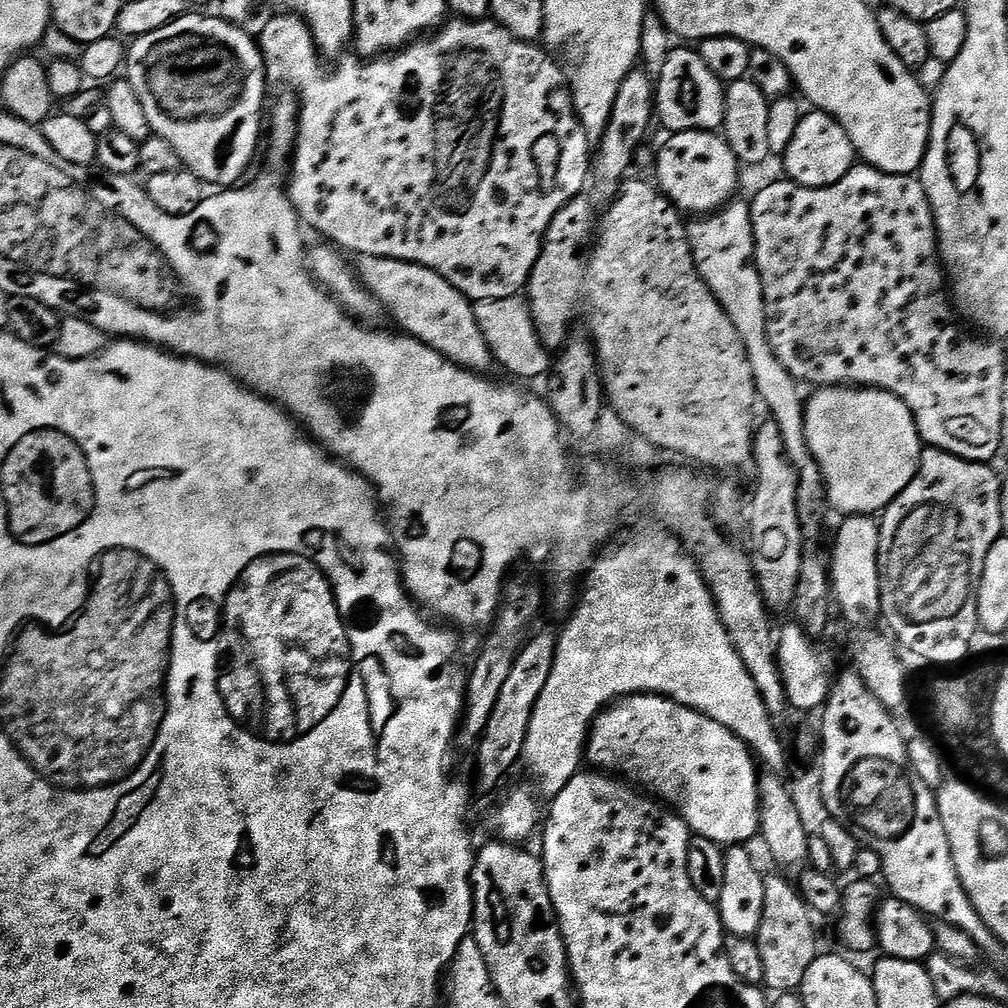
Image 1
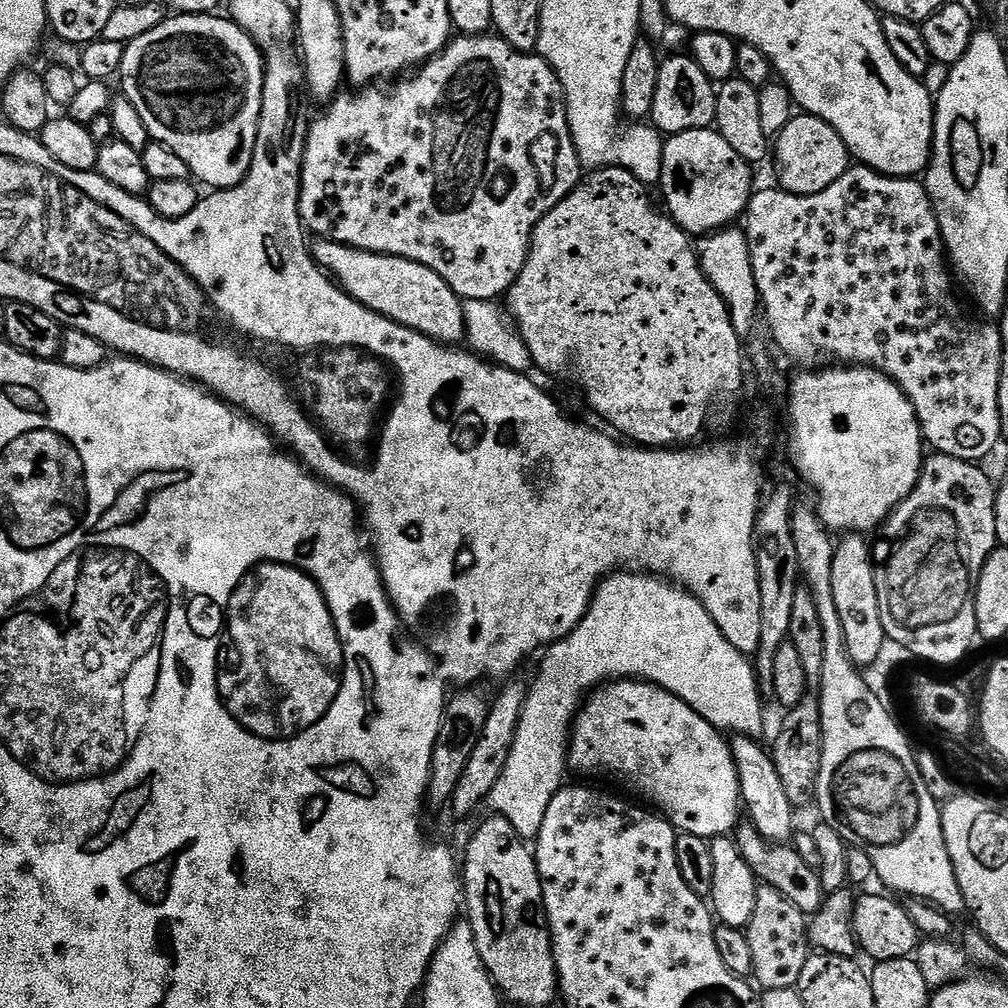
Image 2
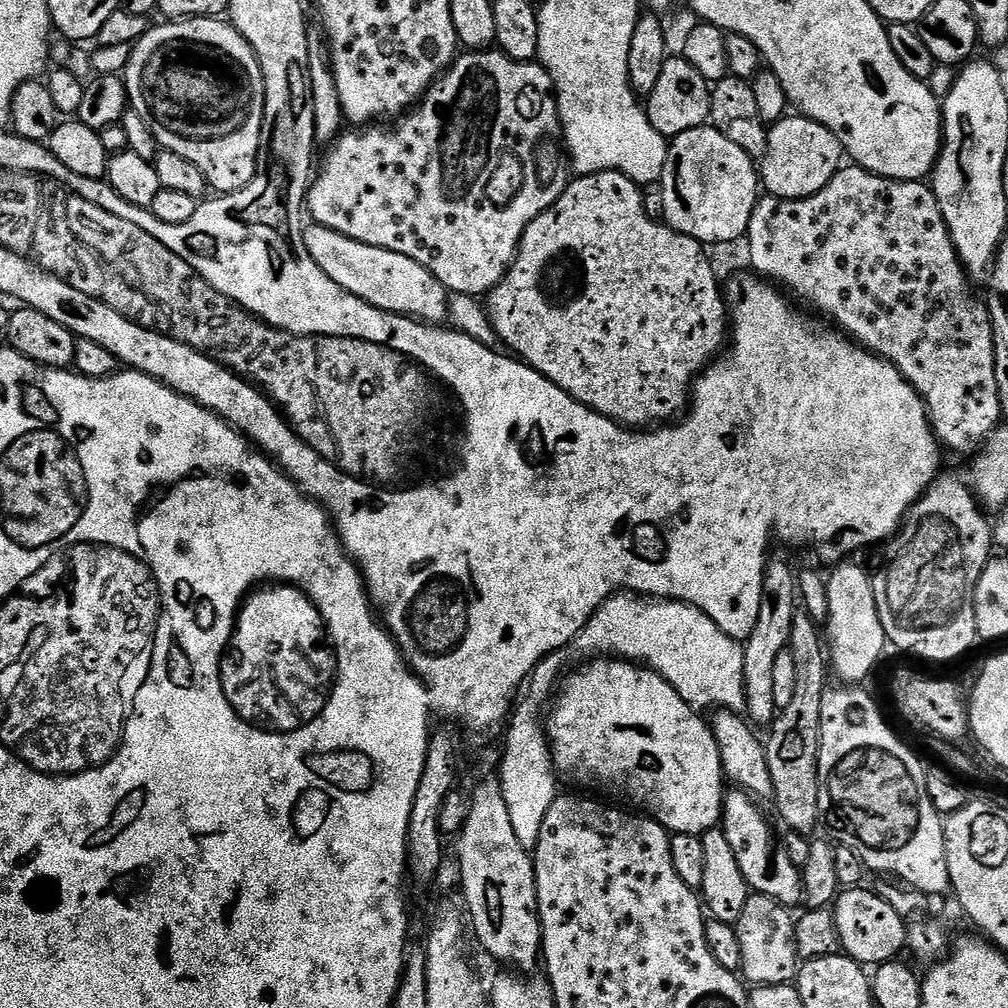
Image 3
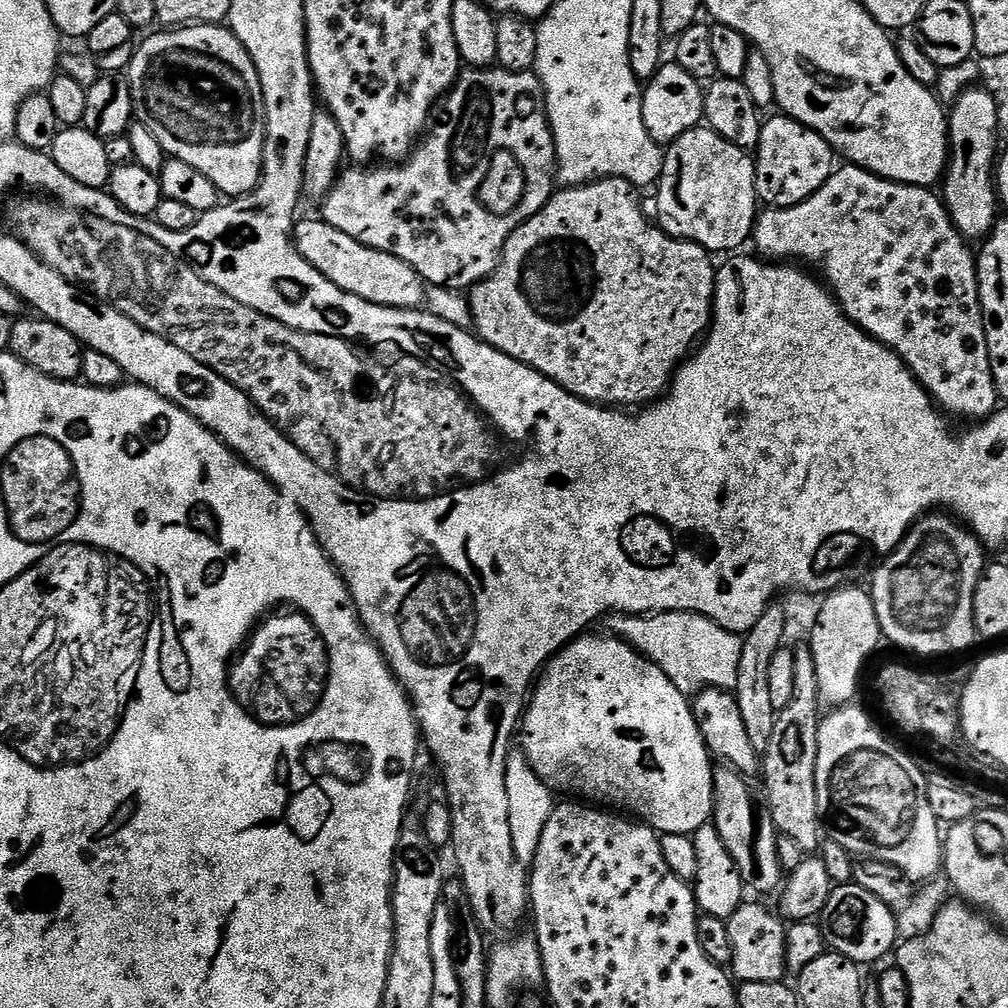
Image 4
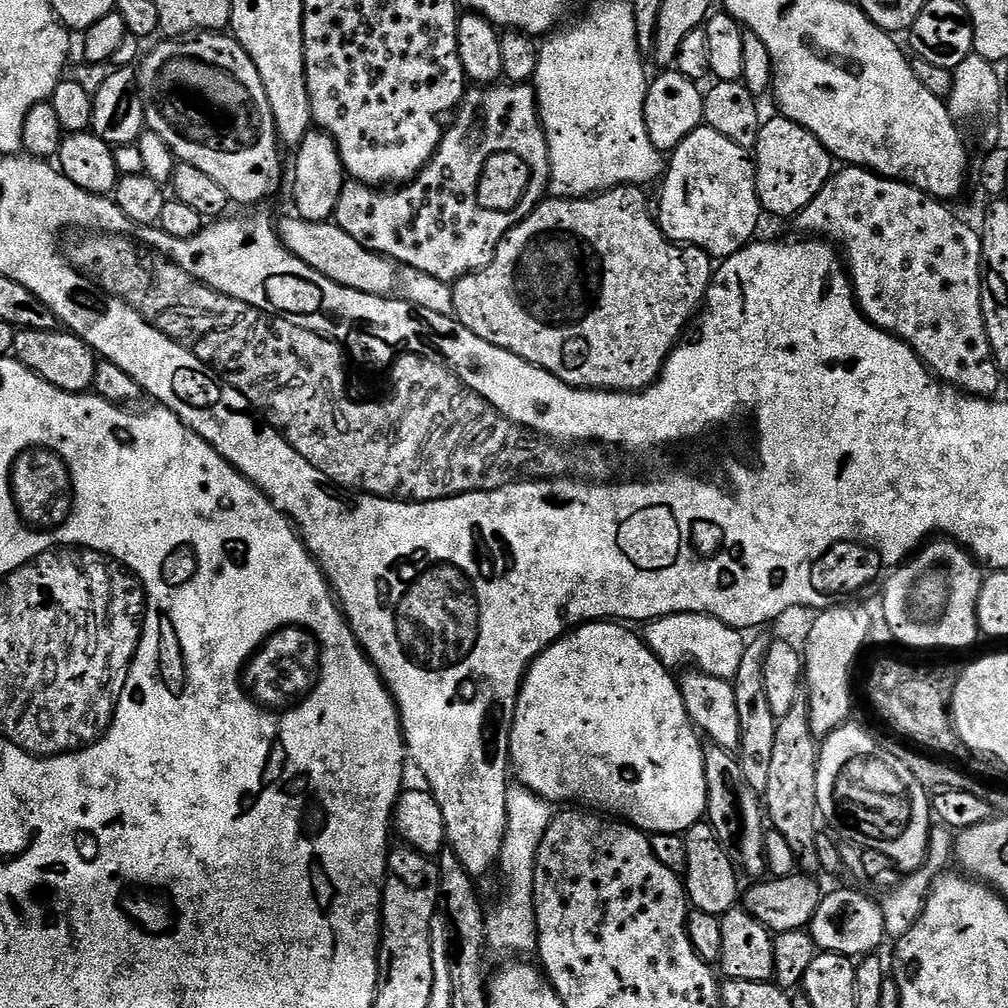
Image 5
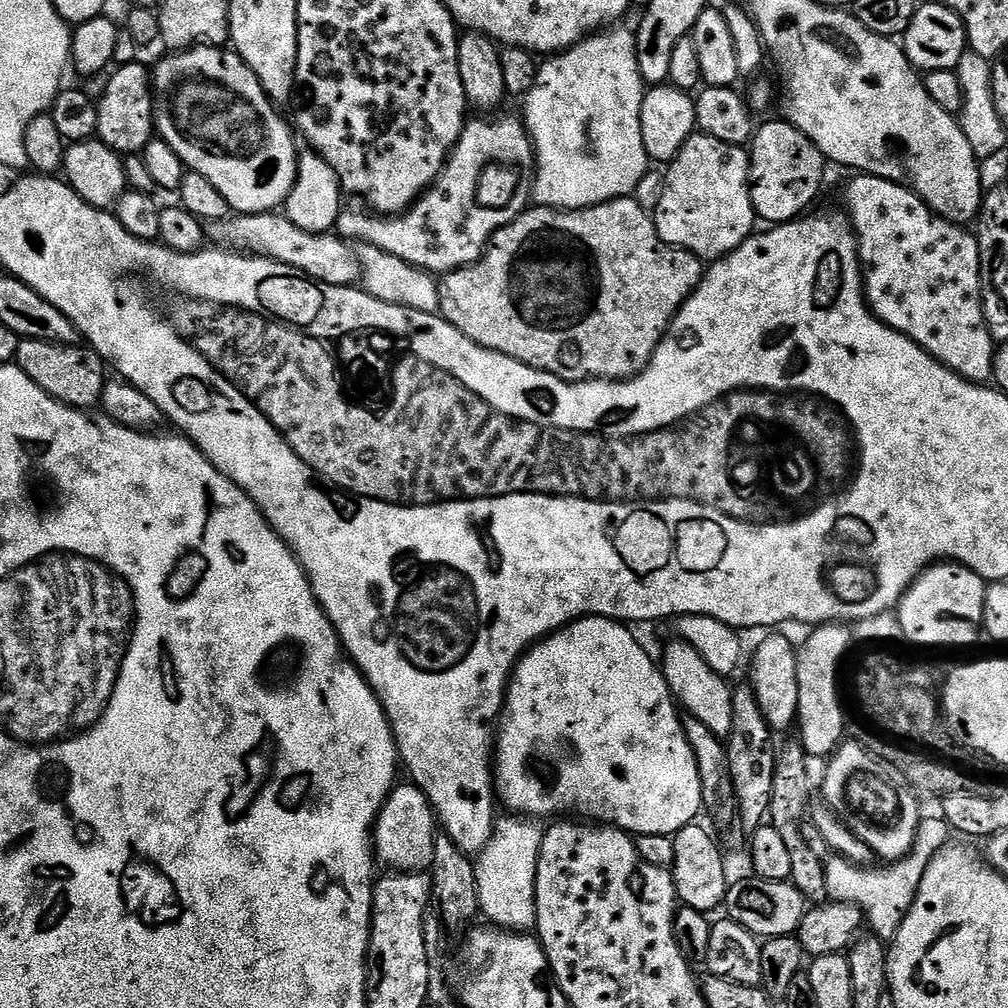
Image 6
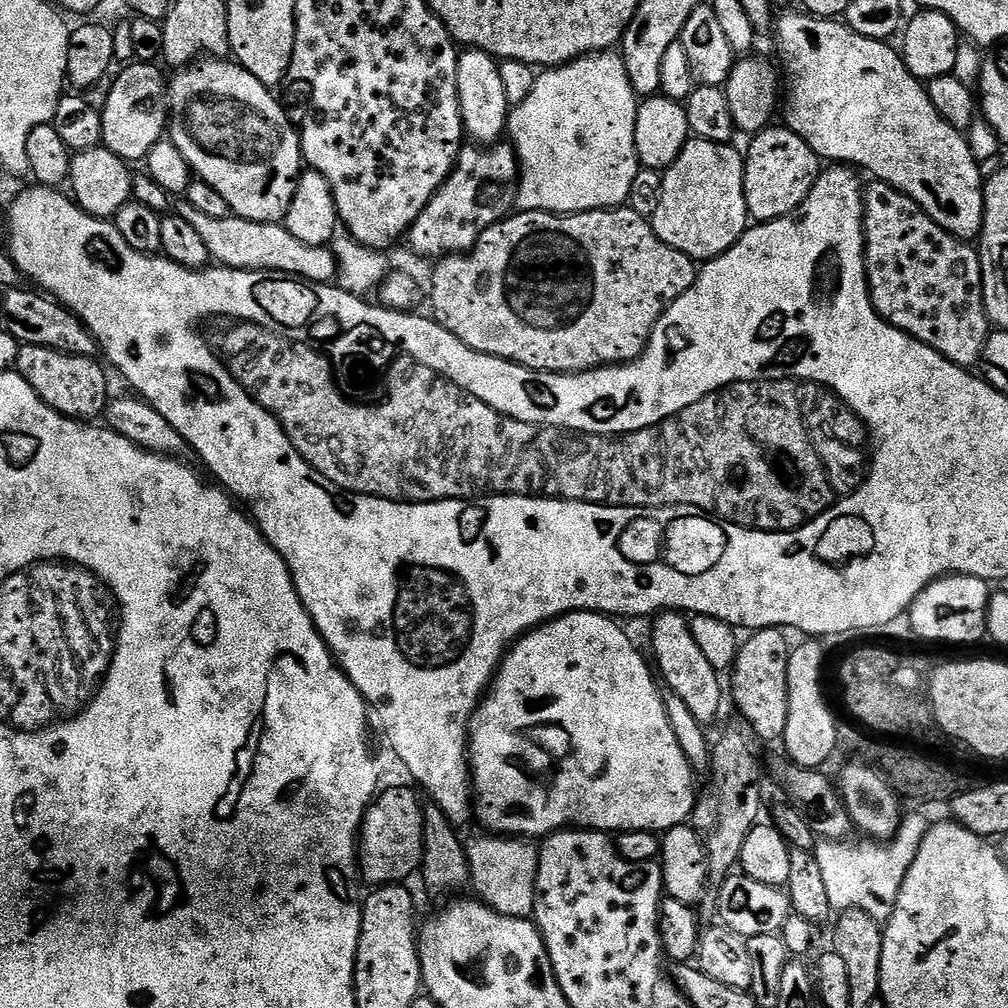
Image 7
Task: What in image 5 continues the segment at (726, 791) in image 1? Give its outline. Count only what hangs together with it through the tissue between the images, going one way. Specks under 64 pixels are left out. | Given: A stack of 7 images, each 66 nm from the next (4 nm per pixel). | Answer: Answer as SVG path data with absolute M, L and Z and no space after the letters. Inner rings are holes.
M585 622L580 625L579 628L573 628L567 636L561 636L559 640L554 641L544 653L538 658L534 658L534 662L528 667L528 673L524 676L524 681L520 687L520 693L518 694L518 702L516 703L516 713L514 714L514 722L512 723L512 729L508 735L508 758L510 761L511 771L518 779L519 787L528 788L536 796L542 797L543 800L547 800L549 804L556 806L568 806L571 800L577 800L577 805L583 806L588 810L599 810L604 814L611 814L613 817L619 818L621 821L627 822L634 828L639 828L641 832L645 834L655 834L657 832L675 832L677 834L687 833L688 829L694 827L694 825L701 823L705 819L708 803L706 802L706 770L704 769L704 747L702 745L701 737L698 735L697 729L694 727L692 719L688 717L688 711L686 706L682 702L682 694L680 693L680 685L677 677L673 675L668 667L657 658L653 652L648 648L648 645L644 643L643 639L639 635L636 636L631 632L631 627L625 626L620 622Z

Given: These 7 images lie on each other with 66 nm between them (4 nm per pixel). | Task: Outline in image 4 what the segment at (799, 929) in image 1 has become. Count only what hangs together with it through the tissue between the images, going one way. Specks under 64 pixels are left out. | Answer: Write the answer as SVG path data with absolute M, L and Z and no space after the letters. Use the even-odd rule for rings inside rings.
M742 902L728 921L732 962L730 972L740 984L746 982L781 982L788 972L786 962L786 924L764 904Z

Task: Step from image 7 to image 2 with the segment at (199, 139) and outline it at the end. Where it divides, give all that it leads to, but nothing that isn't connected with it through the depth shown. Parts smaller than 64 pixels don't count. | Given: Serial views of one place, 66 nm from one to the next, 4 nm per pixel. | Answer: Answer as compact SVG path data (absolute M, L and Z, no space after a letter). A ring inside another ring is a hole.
M176 14L166 18L154 26L150 34L142 34L142 38L134 38L127 44L118 73L119 80L124 87L123 99L128 100L138 114L142 114L149 137L155 143L174 150L201 185L209 184L209 189L223 190L241 184L247 178L252 171L264 101L264 58L255 40L236 25L235 20L223 20L220 14Z

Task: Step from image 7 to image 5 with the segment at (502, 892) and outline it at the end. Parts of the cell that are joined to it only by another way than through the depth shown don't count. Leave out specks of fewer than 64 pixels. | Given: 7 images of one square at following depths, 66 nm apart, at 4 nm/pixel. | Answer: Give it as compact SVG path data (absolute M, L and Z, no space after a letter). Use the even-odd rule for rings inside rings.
M512 786L506 798L506 830L498 861L498 872L504 875L506 890L496 908L485 919L485 937L489 949L508 954L530 954L539 951L536 934L539 913L536 910L536 855L542 846L542 838L554 815L553 805L536 796L528 788Z

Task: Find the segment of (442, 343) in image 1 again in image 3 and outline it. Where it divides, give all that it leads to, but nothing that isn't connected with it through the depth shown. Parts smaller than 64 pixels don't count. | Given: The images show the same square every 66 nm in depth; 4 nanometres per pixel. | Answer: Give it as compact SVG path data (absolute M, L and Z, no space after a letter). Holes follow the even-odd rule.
M315 222L305 227L304 245L331 280L370 306L429 324L448 320L448 289L434 278L434 274L430 274L430 270L426 270L426 266L418 266L414 258L406 258L406 254L394 254L394 250L382 250L378 246L366 246Z

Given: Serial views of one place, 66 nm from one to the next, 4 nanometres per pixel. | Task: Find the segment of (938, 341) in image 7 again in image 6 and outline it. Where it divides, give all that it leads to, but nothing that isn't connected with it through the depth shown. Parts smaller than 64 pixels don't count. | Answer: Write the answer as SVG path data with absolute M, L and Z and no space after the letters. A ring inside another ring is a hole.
M867 174L853 175L848 189L844 192L844 204L848 207L847 219L852 225L852 231L856 237L856 250L860 254L860 270L864 277L864 294L872 315L877 316L887 328L902 333L910 338L920 348L924 348L935 360L939 360L951 372L957 372L959 376L965 376L973 382L988 382L993 379L992 358L994 355L994 341L988 333L988 323L984 317L984 303L982 302L982 290L980 289L980 247L975 235L967 227L953 224L952 221L942 218L931 208L924 199L913 192L911 187L896 184L881 176L869 176Z

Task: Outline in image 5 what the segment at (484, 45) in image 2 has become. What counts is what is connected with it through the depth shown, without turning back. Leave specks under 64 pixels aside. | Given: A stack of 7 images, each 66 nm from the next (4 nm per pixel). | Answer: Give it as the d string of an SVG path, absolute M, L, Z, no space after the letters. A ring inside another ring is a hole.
M497 82L469 87L451 120L432 161L410 183L395 190L345 183L342 194L338 194L334 222L366 250L387 256L397 265L422 270L430 278L455 282L485 268L504 235L545 199L549 191L548 143L536 109L536 89L531 83Z

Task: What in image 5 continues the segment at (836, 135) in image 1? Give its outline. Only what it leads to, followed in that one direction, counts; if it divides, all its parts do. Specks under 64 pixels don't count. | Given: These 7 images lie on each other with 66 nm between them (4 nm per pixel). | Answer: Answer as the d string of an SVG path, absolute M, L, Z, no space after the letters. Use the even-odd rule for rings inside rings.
M779 114L773 120L765 119L760 125L758 142L754 149L756 165L756 193L761 209L772 216L795 217L819 194L822 186L834 175L834 157L827 152L798 122Z

